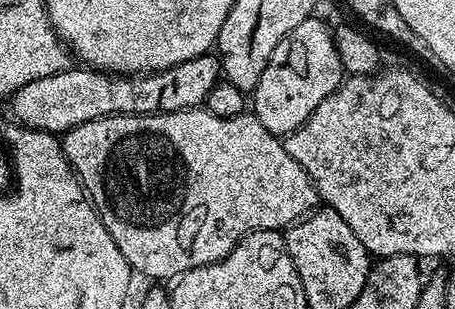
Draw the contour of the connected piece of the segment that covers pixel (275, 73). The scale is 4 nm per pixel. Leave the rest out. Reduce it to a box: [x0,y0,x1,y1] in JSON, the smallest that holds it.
[251,18,346,137]

